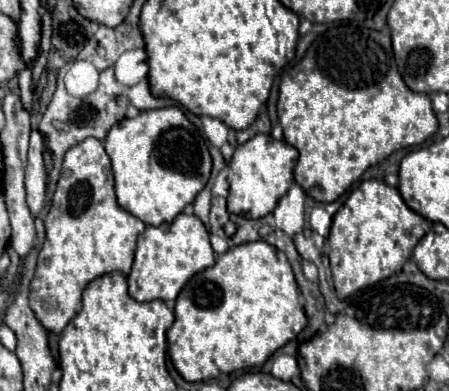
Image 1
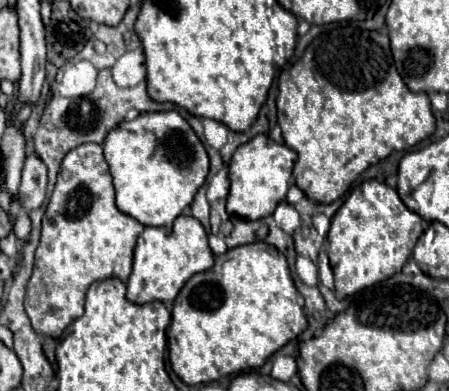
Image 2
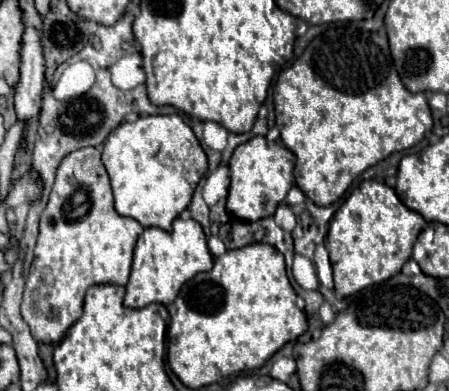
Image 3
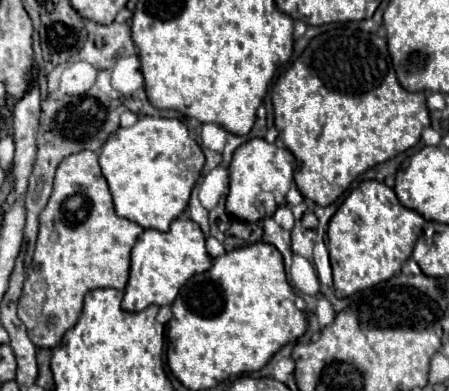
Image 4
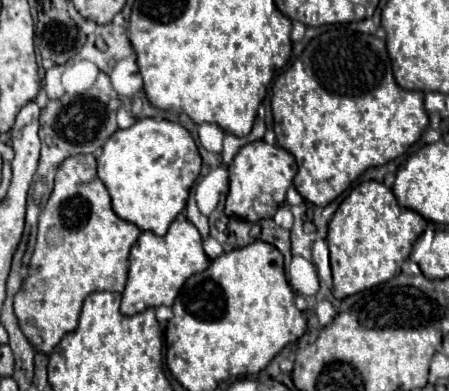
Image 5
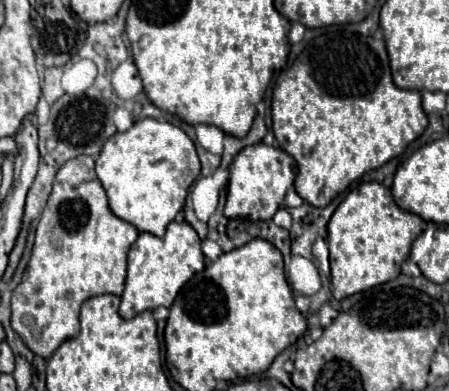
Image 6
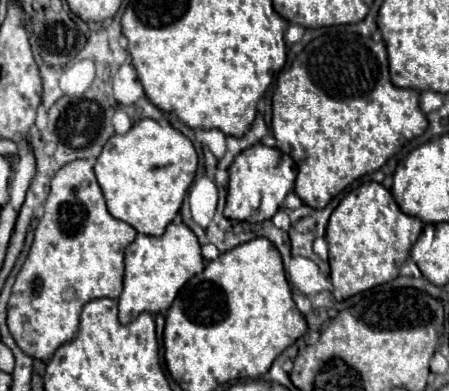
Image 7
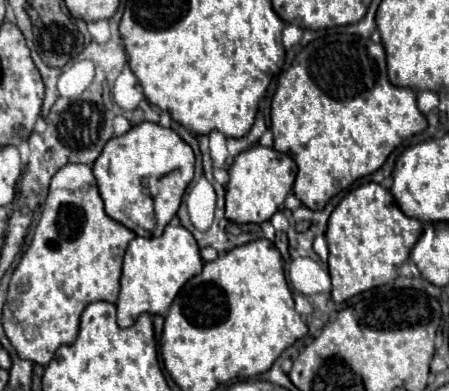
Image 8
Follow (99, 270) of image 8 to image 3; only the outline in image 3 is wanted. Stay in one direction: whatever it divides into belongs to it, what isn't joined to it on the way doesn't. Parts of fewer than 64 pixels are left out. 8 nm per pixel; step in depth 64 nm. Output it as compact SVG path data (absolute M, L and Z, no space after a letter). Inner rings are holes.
M80 148L70 152L58 166L56 184L50 192L50 200L40 218L40 236L36 242L34 262L30 276L26 280L24 300L22 300L22 318L30 326L30 332L36 342L58 344L64 338L64 332L82 316L84 294L94 284L120 284L124 286L130 276L132 250L142 234L142 224L134 218L124 218L114 210L114 196L108 172L100 160L98 148Z

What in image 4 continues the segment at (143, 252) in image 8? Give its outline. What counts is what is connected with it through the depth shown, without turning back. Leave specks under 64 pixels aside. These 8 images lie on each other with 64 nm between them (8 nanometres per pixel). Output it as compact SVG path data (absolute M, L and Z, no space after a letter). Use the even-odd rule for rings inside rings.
M176 218L168 232L144 230L132 248L130 280L126 284L122 308L128 312L140 312L150 304L170 306L180 288L194 274L206 272L212 266L212 258L204 246L204 234L190 218Z

